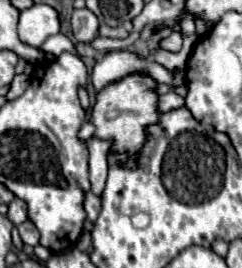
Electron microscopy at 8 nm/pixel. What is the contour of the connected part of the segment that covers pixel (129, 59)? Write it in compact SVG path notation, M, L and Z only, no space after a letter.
M121 50L121 52L109 52L99 60L91 72L91 82L97 90L103 90L105 86L119 82L121 78L127 78L129 74L145 74L153 78L159 84L171 84L173 72L163 68L161 64L141 58L133 52Z

